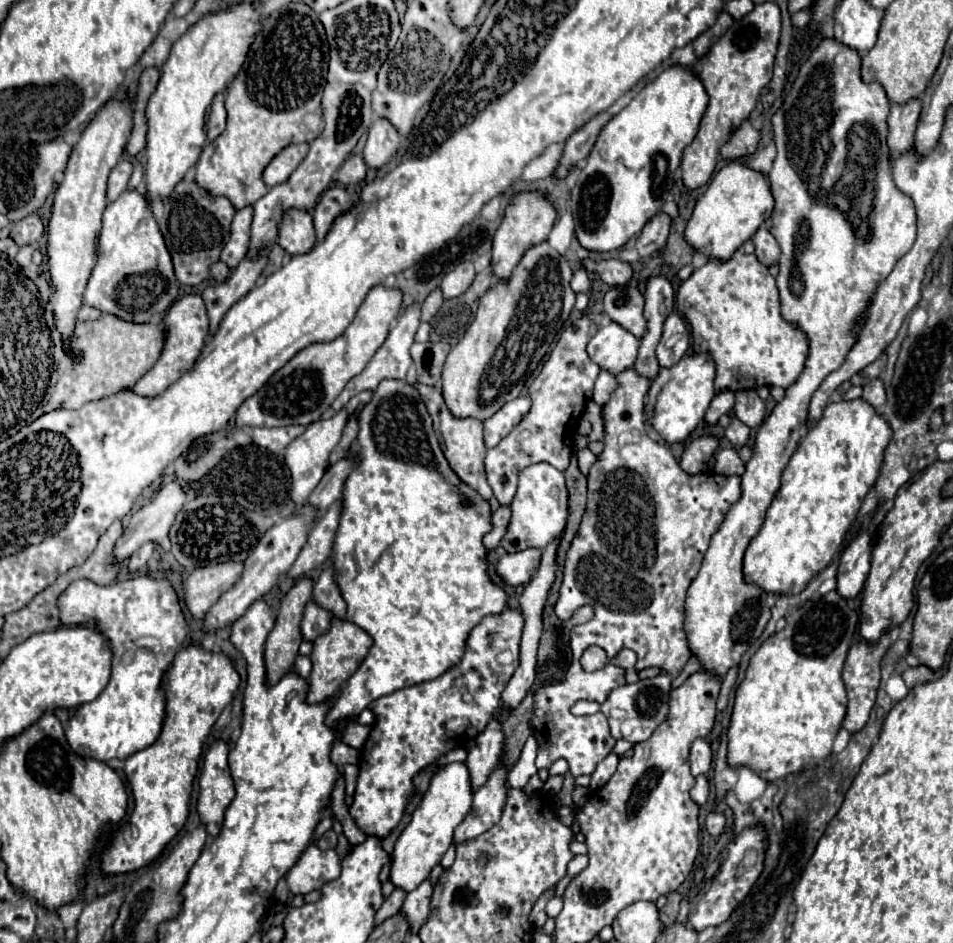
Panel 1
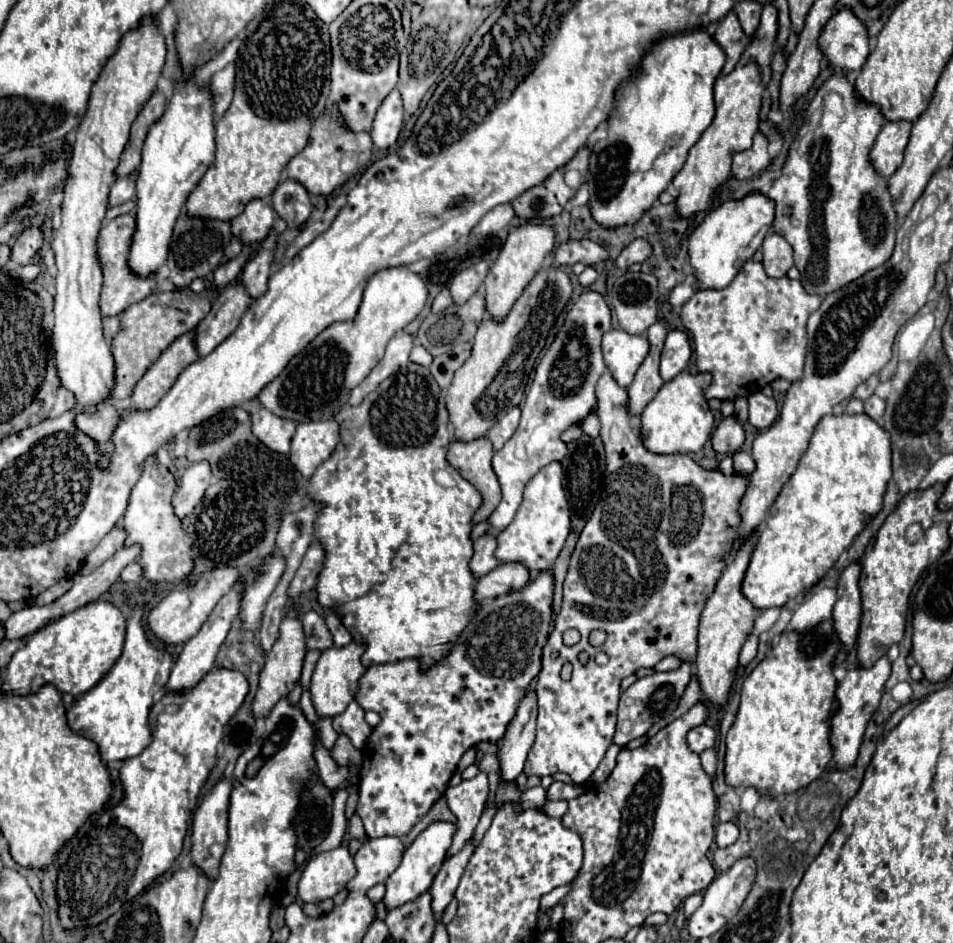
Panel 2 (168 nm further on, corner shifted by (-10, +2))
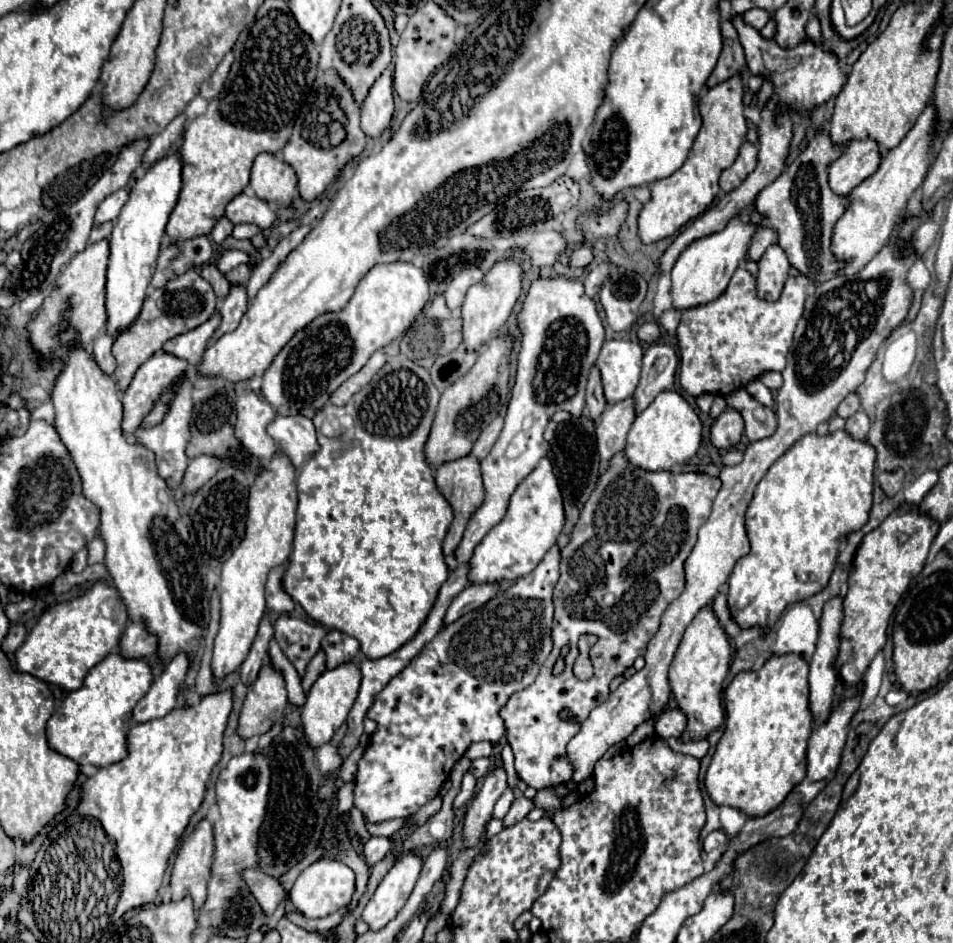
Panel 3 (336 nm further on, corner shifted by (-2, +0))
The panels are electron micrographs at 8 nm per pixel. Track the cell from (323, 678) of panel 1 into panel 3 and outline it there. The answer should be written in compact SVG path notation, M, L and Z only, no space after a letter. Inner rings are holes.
M347 661L335 669L325 669L313 683L313 687L307 695L307 703L301 709L301 721L305 727L305 735L313 749L323 743L329 743L333 733L345 723L345 719L357 699L357 693L359 693L359 679L361 679L359 665L355 661Z

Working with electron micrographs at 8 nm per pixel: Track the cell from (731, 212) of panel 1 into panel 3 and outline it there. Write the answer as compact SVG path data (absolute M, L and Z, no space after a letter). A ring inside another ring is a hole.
M737 215L727 223L727 227L723 231L717 231L717 233L711 233L707 237L701 237L697 241L693 241L679 255L679 259L677 259L677 263L671 271L673 307L675 309L689 309L689 307L703 305L703 303L709 303L709 301L717 299L725 291L733 271L747 257L749 243L751 243L755 233L757 233L757 225L751 219L741 219Z

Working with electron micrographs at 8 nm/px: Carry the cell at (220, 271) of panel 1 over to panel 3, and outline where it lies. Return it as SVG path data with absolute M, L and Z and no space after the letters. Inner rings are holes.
M219 219L219 223L213 227L213 231L211 231L211 237L213 237L213 241L217 243L217 245L221 245L229 235L231 235L231 229L233 229L233 225L229 223L229 219Z

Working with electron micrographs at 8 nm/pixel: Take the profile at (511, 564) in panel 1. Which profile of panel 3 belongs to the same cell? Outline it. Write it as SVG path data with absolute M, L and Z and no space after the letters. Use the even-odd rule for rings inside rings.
M483 583L483 585L465 587L453 599L453 603L451 603L451 607L449 607L447 615L445 615L445 623L453 623L455 619L465 615L467 611L473 611L475 607L481 607L483 603L493 599L497 593L499 593L499 583Z

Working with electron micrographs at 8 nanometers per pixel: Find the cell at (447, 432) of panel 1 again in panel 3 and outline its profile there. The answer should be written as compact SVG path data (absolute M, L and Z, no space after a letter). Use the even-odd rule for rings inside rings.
M469 453L469 455L461 457L461 459L447 461L447 463L439 465L435 469L435 481L437 481L439 489L443 491L443 495L447 497L447 501L451 503L451 507L455 511L455 519L453 519L453 523L449 527L449 533L445 537L445 543L443 543L443 553L449 555L449 553L453 553L457 549L457 545L459 545L465 529L467 529L467 523L469 523L471 515L481 507L481 503L485 499L485 489L483 489L481 471L479 471L479 459L473 453Z

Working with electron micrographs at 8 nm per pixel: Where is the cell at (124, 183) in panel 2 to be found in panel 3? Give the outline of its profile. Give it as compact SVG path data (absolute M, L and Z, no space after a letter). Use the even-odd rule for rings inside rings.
M117 189L115 193L111 193L109 197L105 197L95 213L95 223L105 223L105 221L113 221L119 217L119 211L123 207L123 203L127 201L127 191L125 189Z

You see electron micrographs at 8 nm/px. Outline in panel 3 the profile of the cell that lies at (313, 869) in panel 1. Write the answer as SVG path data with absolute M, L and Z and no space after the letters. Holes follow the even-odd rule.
M327 857L327 859L319 859L315 863L311 863L297 877L297 881L289 893L291 893L291 903L297 907L297 911L301 911L305 917L317 919L317 917L335 913L339 907L345 907L351 901L353 891L355 891L355 873L339 859Z

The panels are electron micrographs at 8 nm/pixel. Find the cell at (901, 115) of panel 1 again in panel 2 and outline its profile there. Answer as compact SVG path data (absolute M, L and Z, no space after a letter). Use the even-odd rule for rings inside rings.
M897 121L897 123L885 123L879 131L875 145L871 147L871 165L875 173L881 177L891 177L899 165L903 163L903 151L909 141L911 123Z

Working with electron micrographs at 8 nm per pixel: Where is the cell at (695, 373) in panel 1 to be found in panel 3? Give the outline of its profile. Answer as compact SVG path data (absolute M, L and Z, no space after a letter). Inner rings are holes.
M663 391L657 399L637 413L625 445L625 455L637 467L647 471L669 471L673 465L689 461L701 445L701 419L695 409L677 391Z

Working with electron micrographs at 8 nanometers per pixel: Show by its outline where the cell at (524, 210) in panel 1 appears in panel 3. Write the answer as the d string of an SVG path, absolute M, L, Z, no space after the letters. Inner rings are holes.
M513 257L501 259L485 273L485 277L479 283L475 283L467 291L461 317L463 317L463 343L467 345L469 351L477 351L499 331L499 327L507 323L515 307L515 301L521 295L521 275L523 275L523 269L519 259L513 259Z

